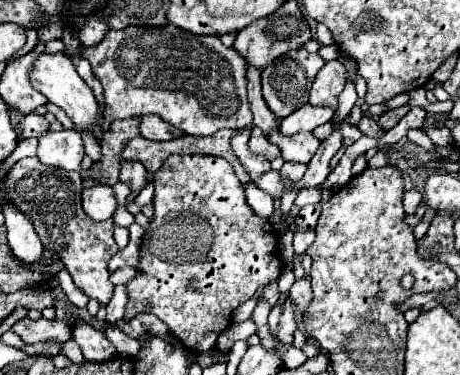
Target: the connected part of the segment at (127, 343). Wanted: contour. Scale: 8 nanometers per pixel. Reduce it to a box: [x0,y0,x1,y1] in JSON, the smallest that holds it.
[104,322,138,356]

